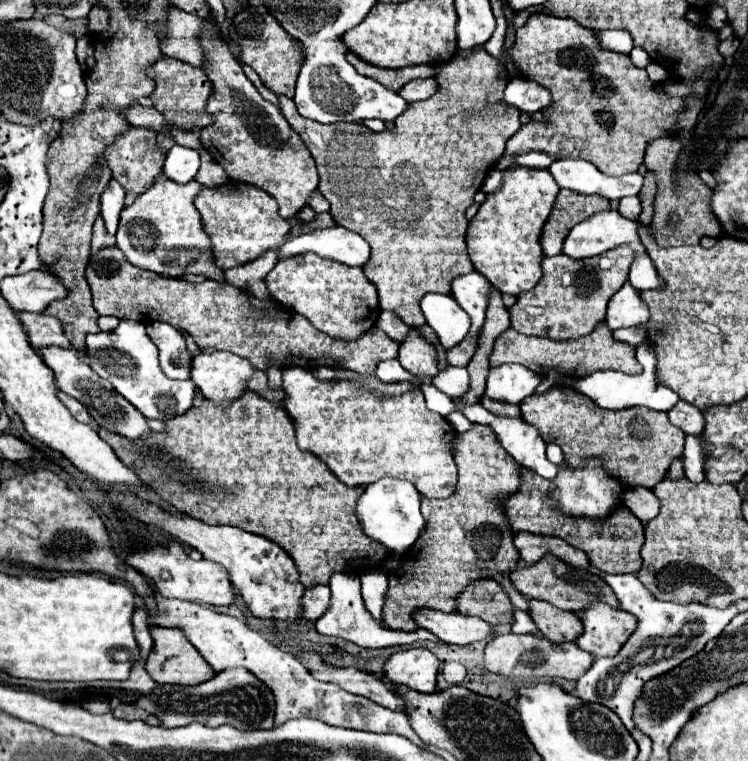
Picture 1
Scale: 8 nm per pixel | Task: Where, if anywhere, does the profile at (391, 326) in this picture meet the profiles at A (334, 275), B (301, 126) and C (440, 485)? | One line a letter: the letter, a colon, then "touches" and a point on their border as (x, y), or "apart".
A: touches (377, 318)
B: touches (399, 316)
C: apart

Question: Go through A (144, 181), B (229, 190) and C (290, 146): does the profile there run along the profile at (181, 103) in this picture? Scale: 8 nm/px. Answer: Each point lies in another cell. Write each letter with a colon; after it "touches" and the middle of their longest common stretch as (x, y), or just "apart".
A: touches (157, 144)
B: apart
C: touches (207, 99)

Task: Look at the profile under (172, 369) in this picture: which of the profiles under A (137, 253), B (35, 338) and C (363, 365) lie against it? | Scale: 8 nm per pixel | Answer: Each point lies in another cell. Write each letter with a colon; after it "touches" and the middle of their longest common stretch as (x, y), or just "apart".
A: apart
B: apart
C: touches (169, 324)

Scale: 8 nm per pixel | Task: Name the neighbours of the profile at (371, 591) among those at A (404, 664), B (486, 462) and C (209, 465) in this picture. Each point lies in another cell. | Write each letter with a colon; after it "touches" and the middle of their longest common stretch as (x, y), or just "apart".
A: apart
B: touches (385, 597)
C: touches (371, 569)

